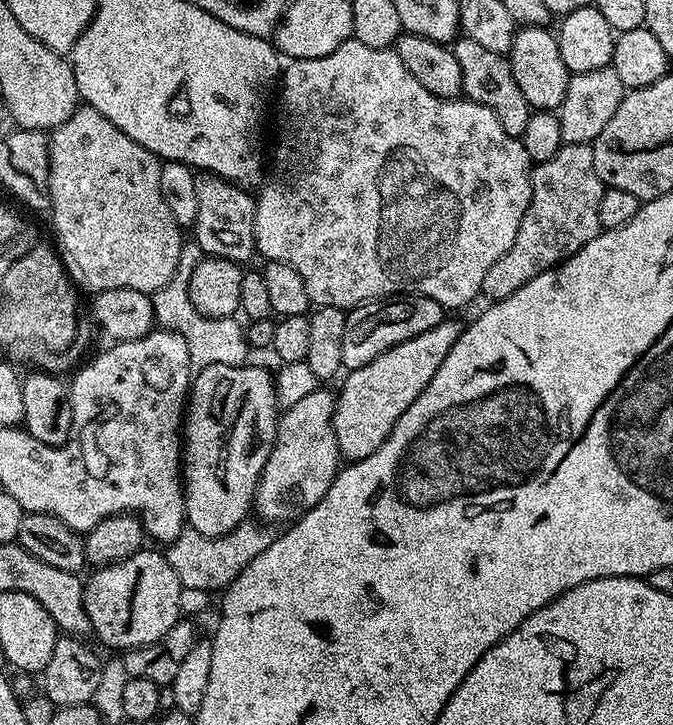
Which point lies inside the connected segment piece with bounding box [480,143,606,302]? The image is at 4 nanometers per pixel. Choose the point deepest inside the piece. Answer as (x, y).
(563, 214)

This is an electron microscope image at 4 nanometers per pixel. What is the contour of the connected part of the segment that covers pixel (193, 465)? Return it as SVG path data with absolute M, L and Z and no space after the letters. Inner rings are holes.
M215 364L199 369L190 384L186 401L186 415L182 420L182 483L184 486L184 515L187 527L198 530L198 534L207 536L224 536L227 532L237 531L240 524L253 511L256 499L256 484L260 481L262 470L270 458L270 450L276 441L276 425L278 423L278 405L276 403L276 385L273 373L264 368L252 368L243 364Z

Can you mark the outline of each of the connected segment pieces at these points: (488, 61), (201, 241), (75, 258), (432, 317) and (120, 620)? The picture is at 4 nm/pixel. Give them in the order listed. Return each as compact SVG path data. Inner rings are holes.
M460 38L451 45L454 58L458 58L458 66L462 66L463 95L475 104L486 106L502 122L502 130L506 134L519 138L526 130L526 122L532 117L533 109L529 108L522 90L518 90L518 82L514 82L514 70L510 70L510 62L505 54L494 54L494 50L486 50L478 42Z
M200 172L196 177L194 191L198 193L198 218L194 225L194 243L205 256L217 256L227 260L245 262L256 252L254 218L256 202L251 191L239 188L229 180L212 172Z
M87 106L77 108L74 114L70 114L70 118L66 118L66 122L62 122L62 126L52 129L48 141L48 202L50 213L52 212L52 228L56 231L54 247L59 252L64 269L67 270L69 278L72 279L72 283L76 285L77 289L89 288L89 293L95 294L102 290L129 288L151 294L162 286L166 286L166 282L170 282L180 261L182 230L178 226L178 222L174 222L174 214L170 214L166 202L162 202L161 163L160 157L155 156L150 150L146 150L146 146L138 146L138 142L134 142L134 138L126 138L126 134L122 134L122 130L118 130L118 126L114 126L114 122L110 122L110 118L102 118L102 114L98 114L98 110Z
M397 294L383 300L369 300L351 309L346 315L346 330L342 330L342 362L344 368L351 370L366 366L386 350L434 330L446 319L446 309L429 296L410 296Z
M141 550L130 554L122 562L107 564L104 568L96 568L92 577L84 580L84 605L86 614L92 623L92 632L108 648L127 650L146 646L164 639L164 635L181 619L180 583L178 574L174 574L174 566L170 566L167 555L163 551L148 552Z

